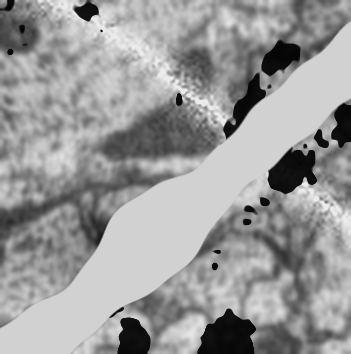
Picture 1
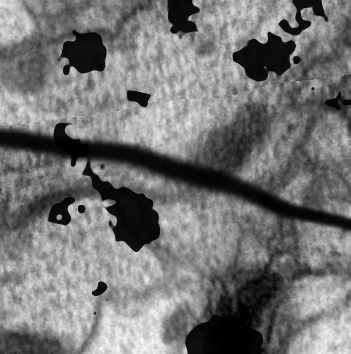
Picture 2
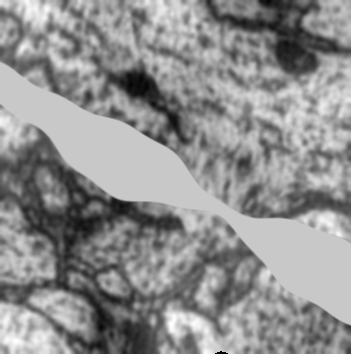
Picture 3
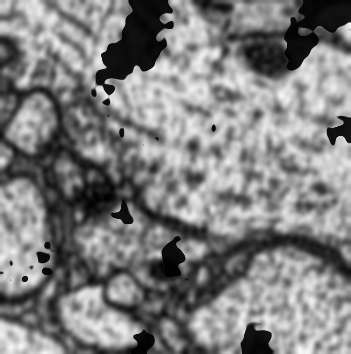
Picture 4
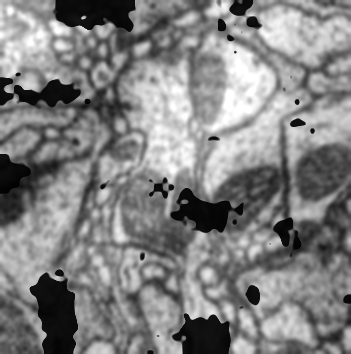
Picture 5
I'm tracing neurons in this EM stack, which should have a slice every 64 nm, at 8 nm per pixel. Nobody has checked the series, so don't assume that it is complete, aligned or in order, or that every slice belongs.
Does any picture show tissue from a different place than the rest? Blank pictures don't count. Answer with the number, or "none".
5

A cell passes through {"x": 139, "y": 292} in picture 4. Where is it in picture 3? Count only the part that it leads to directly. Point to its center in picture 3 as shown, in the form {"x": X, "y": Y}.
{"x": 111, "y": 283}

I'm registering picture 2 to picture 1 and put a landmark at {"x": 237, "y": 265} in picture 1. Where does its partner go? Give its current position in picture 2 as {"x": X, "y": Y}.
{"x": 227, "y": 206}

